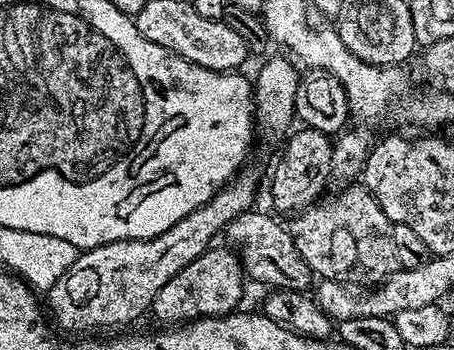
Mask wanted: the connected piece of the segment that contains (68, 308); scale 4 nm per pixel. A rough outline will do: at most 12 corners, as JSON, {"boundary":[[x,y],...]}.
{"boundary":[[243,167],[147,240],[79,255],[48,293],[66,334],[118,328],[255,207]]}

